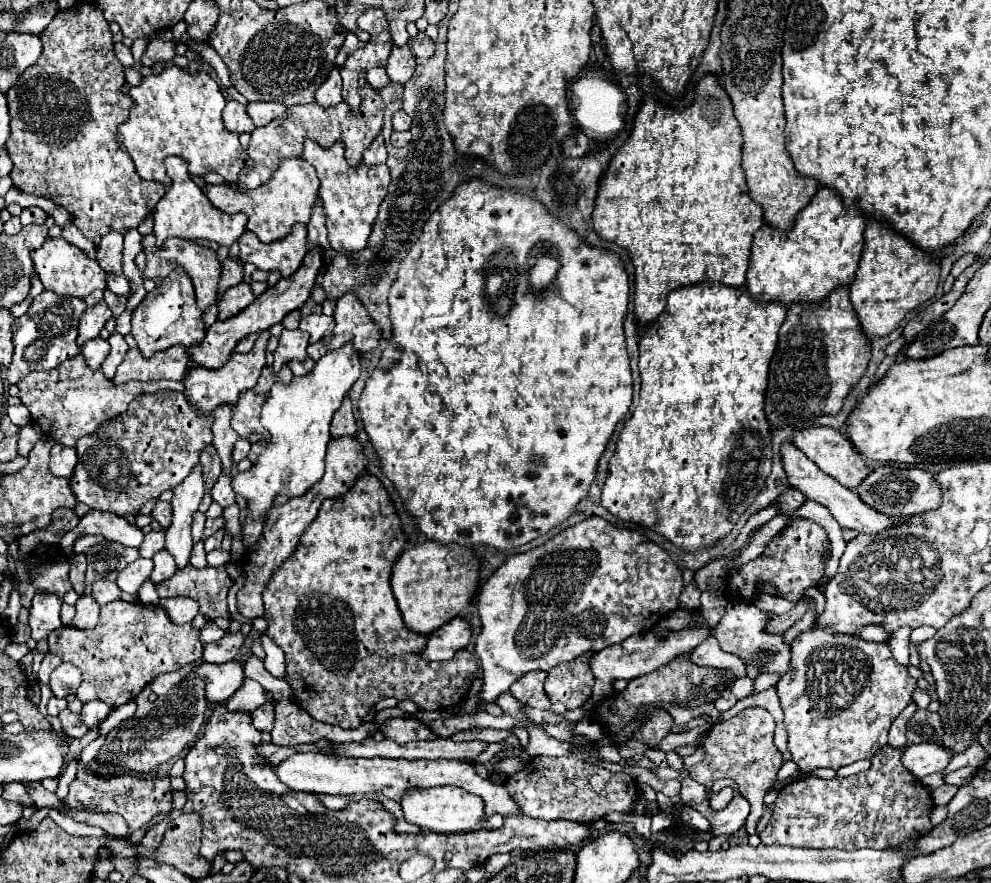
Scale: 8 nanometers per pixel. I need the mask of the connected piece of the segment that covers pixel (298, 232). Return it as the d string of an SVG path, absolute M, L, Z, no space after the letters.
M303 224L293 226L293 232L277 242L265 244L249 230L239 238L239 258L255 264L259 270L279 270L285 278L291 276L307 254L307 228Z

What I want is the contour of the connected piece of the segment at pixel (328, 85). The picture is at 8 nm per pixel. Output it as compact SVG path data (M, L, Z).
M335 66L325 78L325 82L317 88L315 102L321 106L335 106L341 100L343 100L341 98L341 76L339 76L339 66Z

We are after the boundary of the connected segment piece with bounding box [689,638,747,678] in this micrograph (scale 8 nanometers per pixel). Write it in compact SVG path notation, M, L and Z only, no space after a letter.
M709 638L709 640L705 640L701 646L697 646L697 648L691 652L689 658L691 658L691 662L697 664L697 666L737 670L737 678L747 674L743 660L737 658L737 656L733 656L733 654L723 652L723 650L719 648L719 644L717 644L715 638Z

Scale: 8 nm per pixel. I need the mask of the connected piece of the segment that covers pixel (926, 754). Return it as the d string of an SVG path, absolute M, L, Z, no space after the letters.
M931 742L907 746L901 756L903 766L919 780L927 774L943 772L947 768L949 760L951 760L951 754L945 754L945 750L941 750L941 746L931 744Z

